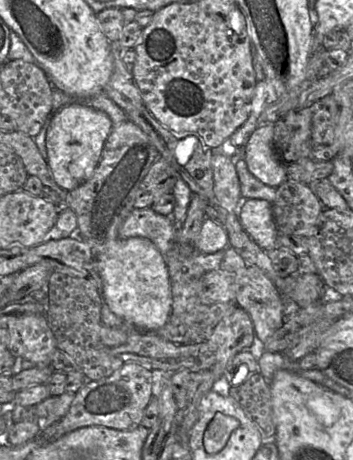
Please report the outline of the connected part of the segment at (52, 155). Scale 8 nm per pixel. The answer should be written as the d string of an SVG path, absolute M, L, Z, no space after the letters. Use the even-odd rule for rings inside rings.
M85 102L66 105L52 117L46 134L46 162L58 187L69 192L93 175L112 125L105 112Z

